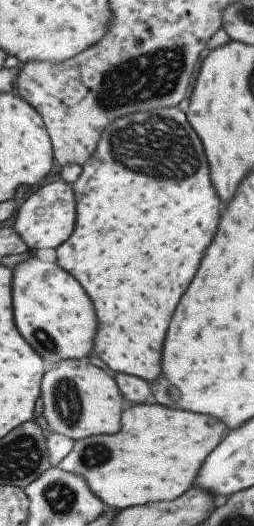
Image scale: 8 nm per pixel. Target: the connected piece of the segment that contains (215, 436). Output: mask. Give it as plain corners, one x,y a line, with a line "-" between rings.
133,404
124,407
120,415
121,429
113,435
94,435
73,442
71,451
63,457
57,469
79,475
89,491
103,501
105,508
125,509
149,502
171,501
193,488
193,479
205,457
217,447
228,428
211,415
171,409
163,405

